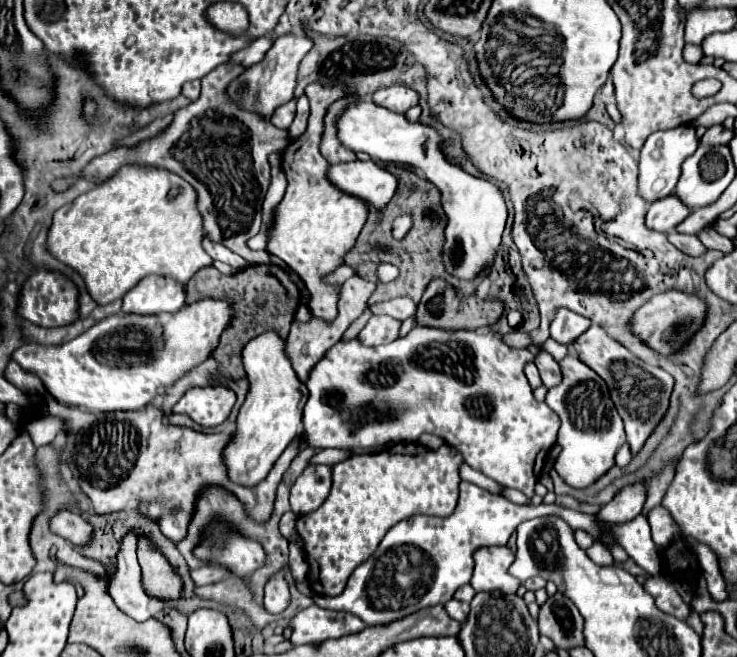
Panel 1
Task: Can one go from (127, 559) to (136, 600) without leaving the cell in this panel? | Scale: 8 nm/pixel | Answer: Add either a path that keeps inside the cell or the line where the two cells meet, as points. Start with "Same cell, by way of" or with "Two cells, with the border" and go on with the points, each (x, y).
Same cell, by way of (132, 574)

